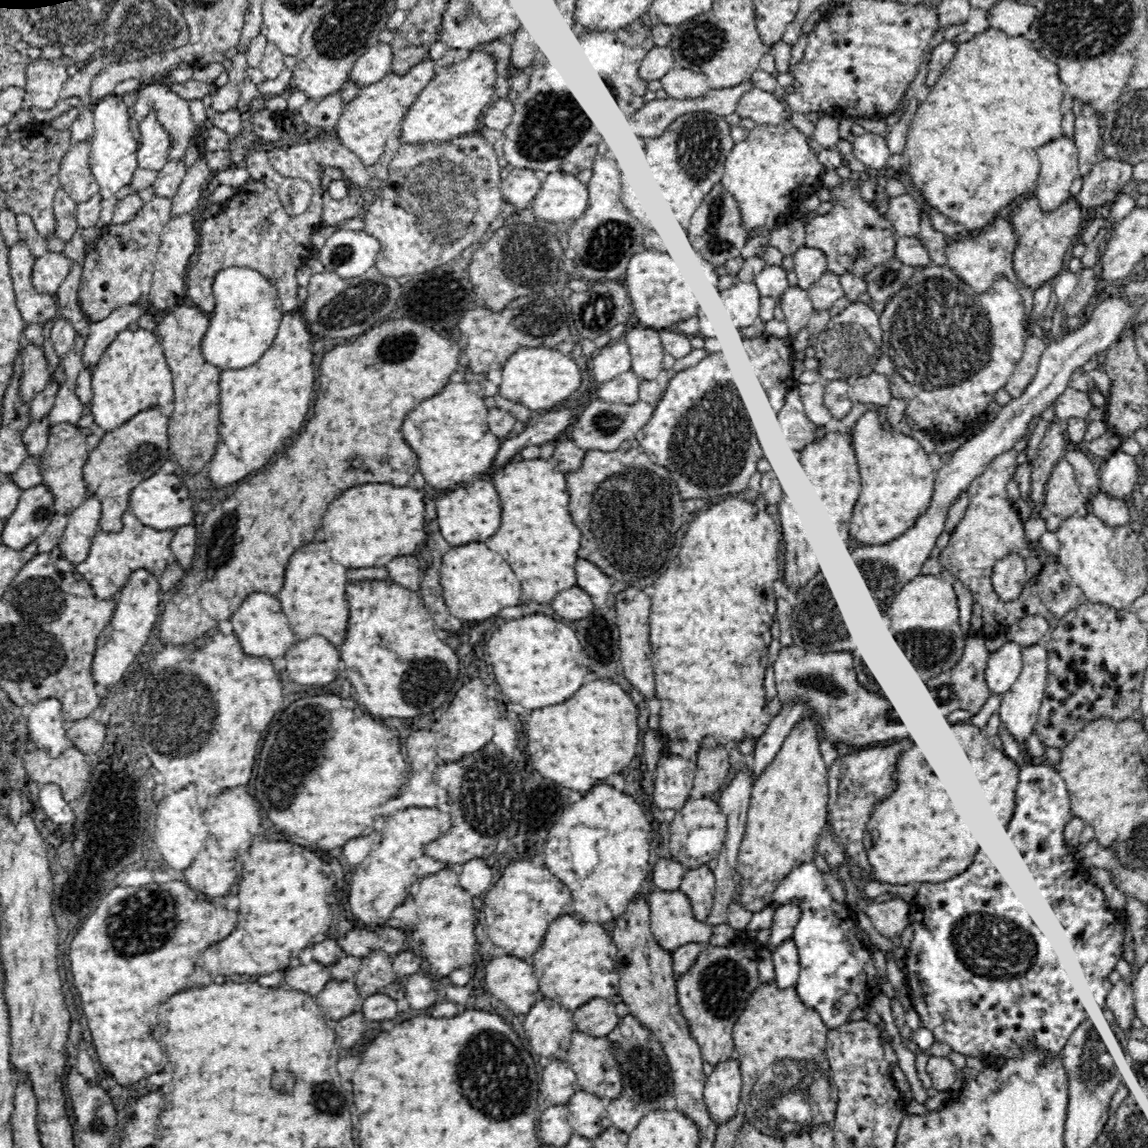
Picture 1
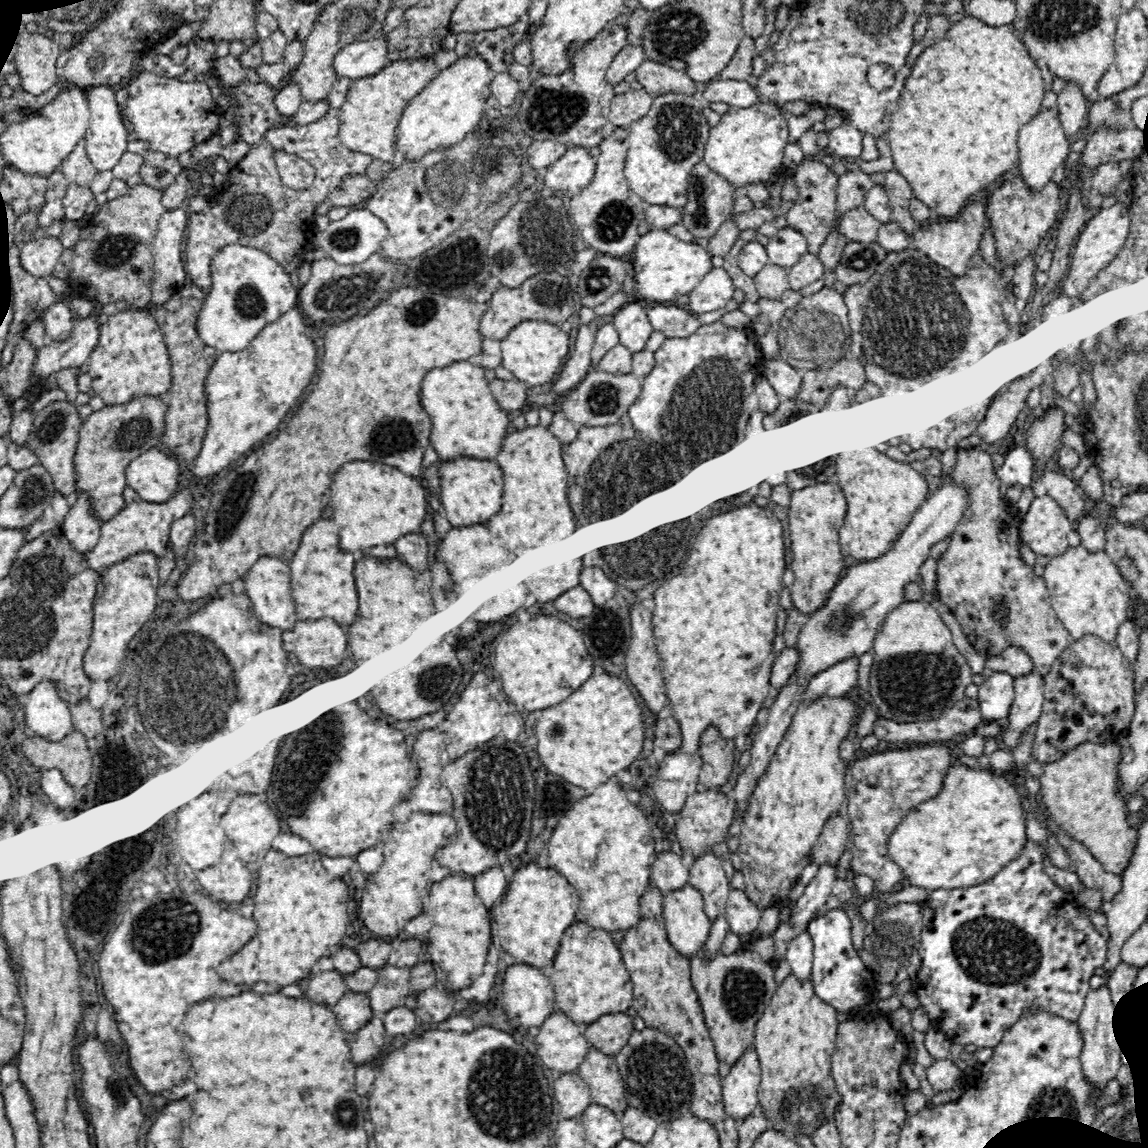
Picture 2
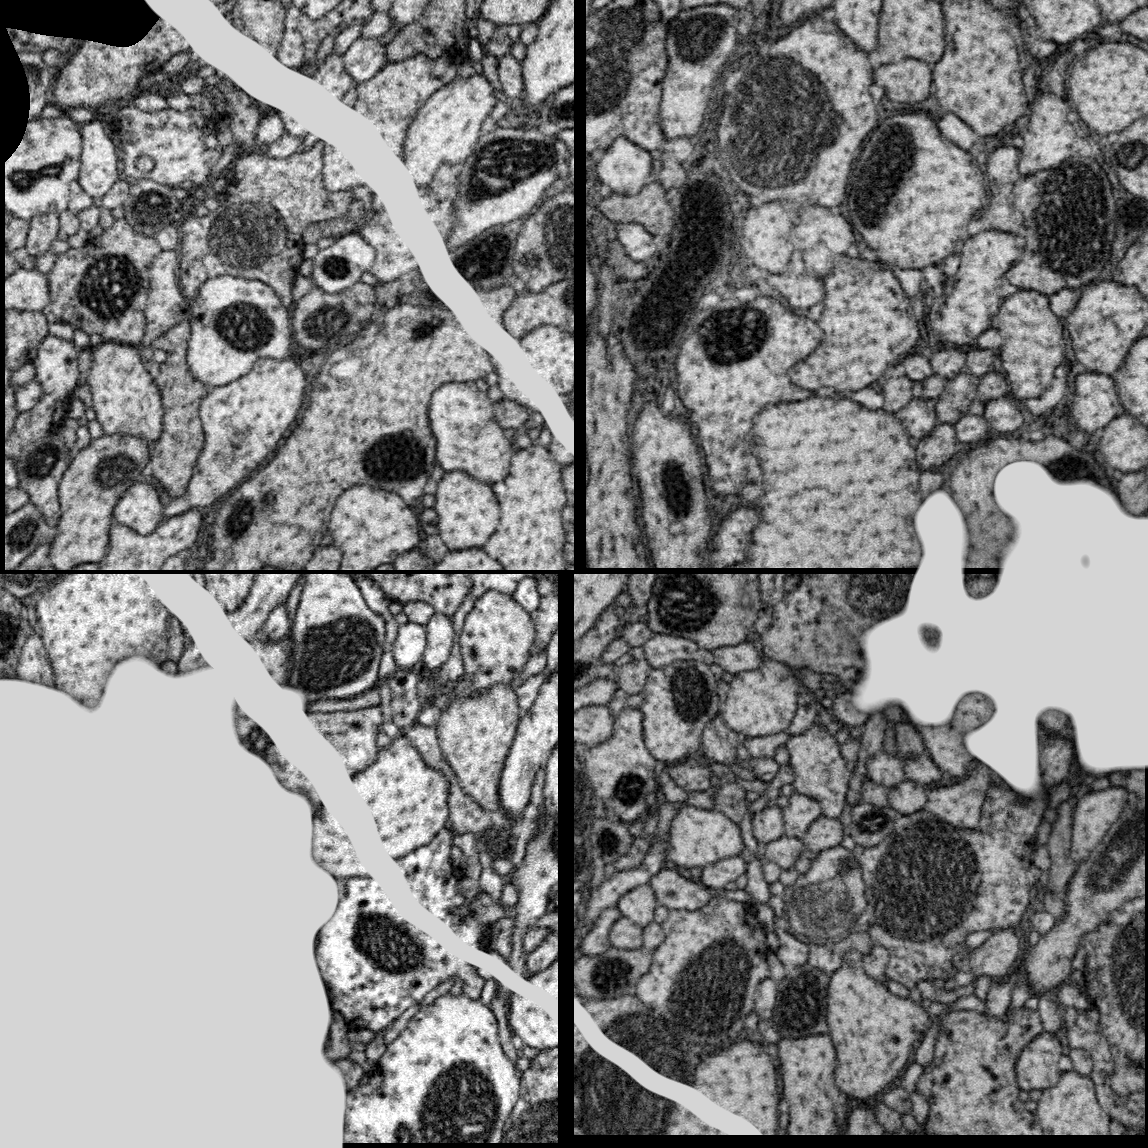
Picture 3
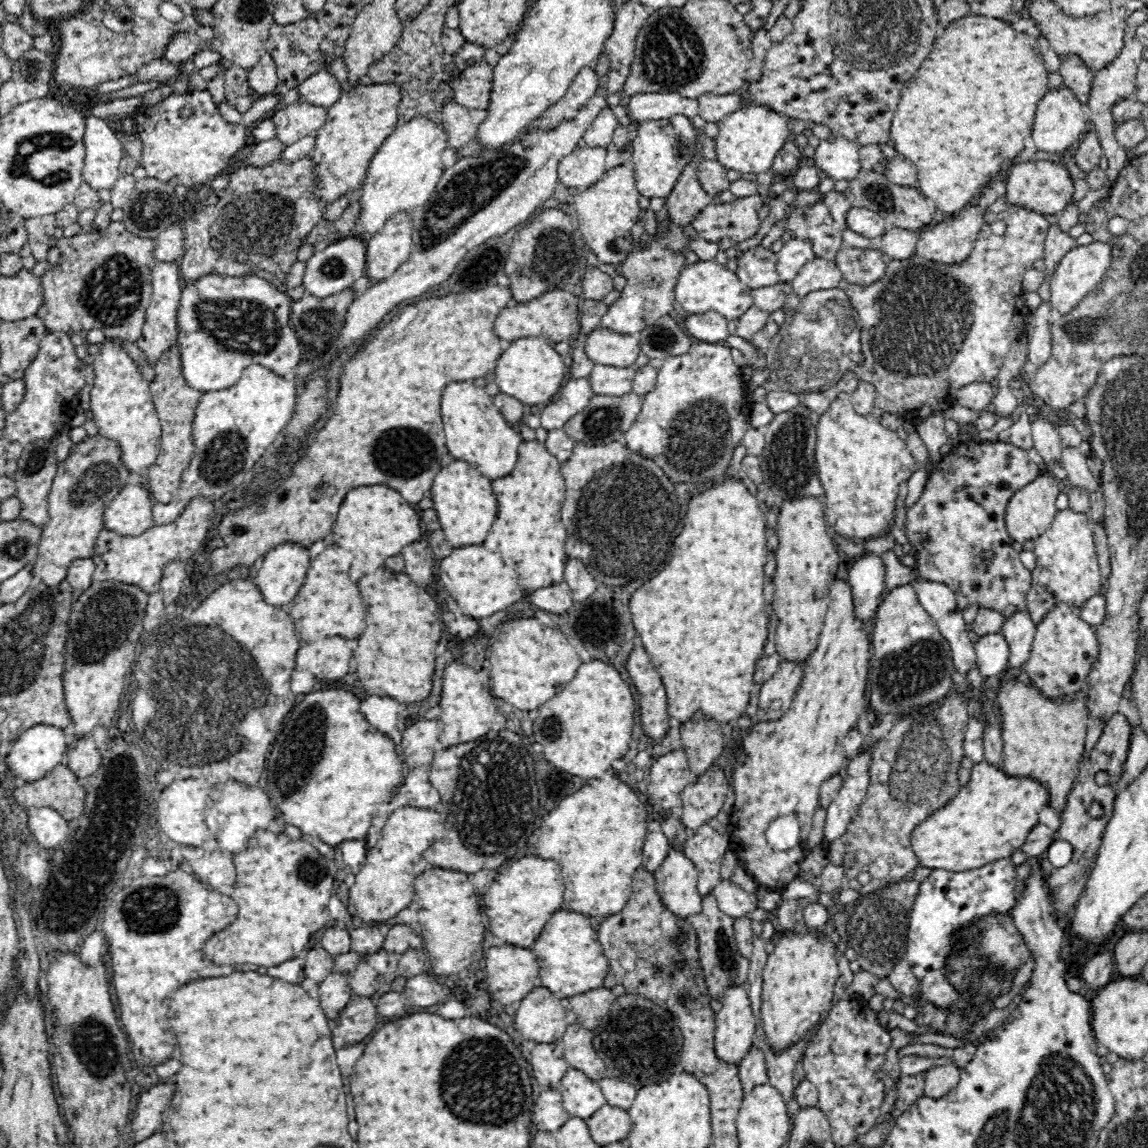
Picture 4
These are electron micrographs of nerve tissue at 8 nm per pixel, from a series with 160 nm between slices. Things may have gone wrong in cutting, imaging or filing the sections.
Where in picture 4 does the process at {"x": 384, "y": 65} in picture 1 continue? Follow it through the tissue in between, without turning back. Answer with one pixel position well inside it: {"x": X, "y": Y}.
{"x": 322, "y": 90}

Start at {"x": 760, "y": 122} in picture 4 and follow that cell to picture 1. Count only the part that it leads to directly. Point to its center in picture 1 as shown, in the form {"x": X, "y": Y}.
{"x": 769, "y": 173}

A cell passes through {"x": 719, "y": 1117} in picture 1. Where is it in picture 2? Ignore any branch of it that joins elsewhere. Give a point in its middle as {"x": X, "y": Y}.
{"x": 741, "y": 1085}

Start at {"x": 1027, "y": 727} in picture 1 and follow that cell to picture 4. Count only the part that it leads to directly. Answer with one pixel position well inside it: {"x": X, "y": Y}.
{"x": 1019, "y": 630}

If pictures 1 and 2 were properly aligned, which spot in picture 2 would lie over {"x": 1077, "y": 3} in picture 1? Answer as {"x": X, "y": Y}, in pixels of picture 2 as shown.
{"x": 1057, "y": 0}

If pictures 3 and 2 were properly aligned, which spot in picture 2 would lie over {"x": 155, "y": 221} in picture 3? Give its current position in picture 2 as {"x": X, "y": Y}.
{"x": 156, "y": 197}

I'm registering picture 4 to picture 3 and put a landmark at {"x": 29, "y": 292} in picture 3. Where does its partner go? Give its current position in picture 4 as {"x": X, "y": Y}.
{"x": 36, "y": 286}

